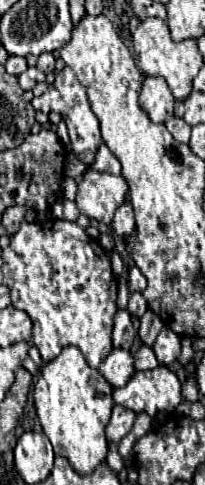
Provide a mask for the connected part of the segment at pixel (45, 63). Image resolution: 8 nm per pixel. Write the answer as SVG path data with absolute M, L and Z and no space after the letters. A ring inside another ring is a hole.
M43 53L43 55L39 55L37 69L41 69L43 73L53 73L53 71L55 71L55 57L53 57L51 53Z

